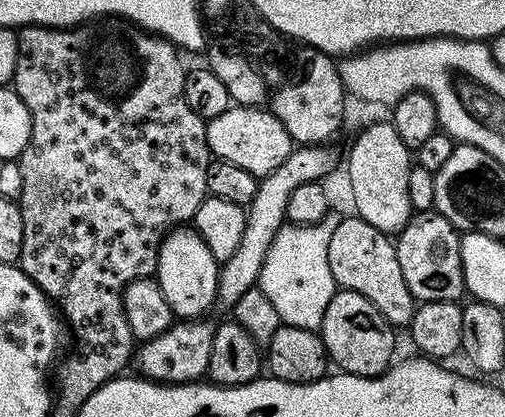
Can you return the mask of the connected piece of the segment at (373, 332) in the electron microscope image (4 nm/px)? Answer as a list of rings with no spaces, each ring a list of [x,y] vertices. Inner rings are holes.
[[[346,288],[334,291],[333,297],[331,298],[331,302],[327,302],[327,314],[323,314],[323,322],[321,323],[319,329],[319,335],[325,344],[325,352],[329,356],[330,361],[334,365],[337,364],[342,373],[348,374],[350,376],[375,376],[378,377],[382,372],[386,371],[394,363],[395,357],[393,357],[393,351],[397,348],[397,336],[395,333],[394,325],[391,325],[387,322],[387,318],[383,318],[383,314],[379,314],[379,310],[375,310],[375,306],[372,302],[367,302],[367,298],[363,298],[363,294],[355,294],[351,290],[347,290]]]

